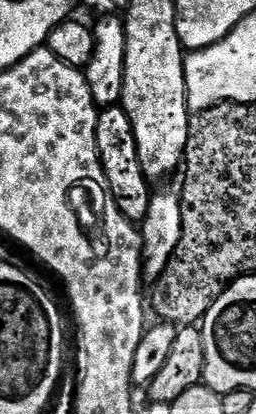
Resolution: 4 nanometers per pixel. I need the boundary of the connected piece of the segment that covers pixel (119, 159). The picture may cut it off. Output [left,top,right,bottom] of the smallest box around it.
[95,107,153,225]

